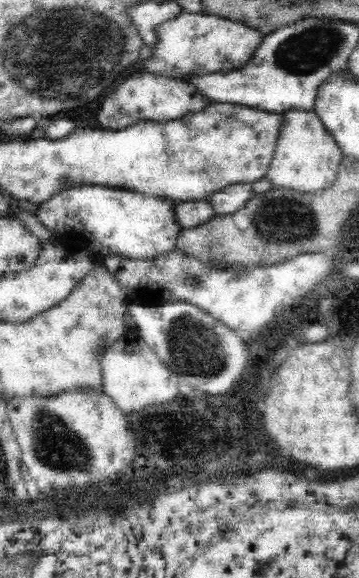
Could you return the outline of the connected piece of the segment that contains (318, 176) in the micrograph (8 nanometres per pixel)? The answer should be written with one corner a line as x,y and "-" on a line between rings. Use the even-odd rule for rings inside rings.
293,108
282,114
275,153
272,155
266,178
279,188
291,188
299,193
318,192
335,181
342,157
341,148
327,132
325,124
319,120
314,110

